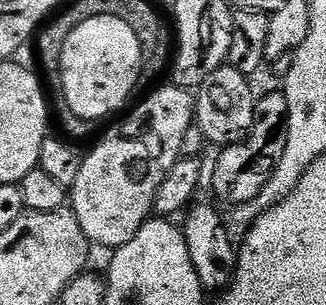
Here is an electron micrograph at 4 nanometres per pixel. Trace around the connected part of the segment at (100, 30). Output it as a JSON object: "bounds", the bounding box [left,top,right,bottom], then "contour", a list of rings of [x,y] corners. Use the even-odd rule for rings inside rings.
{"bounds":[59,16,142,120],"contour":[[[110,16],[87,18],[63,42],[59,71],[66,106],[81,120],[101,120],[119,111],[139,81],[142,63],[139,38],[127,22]]]}

